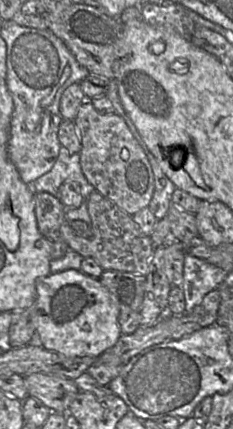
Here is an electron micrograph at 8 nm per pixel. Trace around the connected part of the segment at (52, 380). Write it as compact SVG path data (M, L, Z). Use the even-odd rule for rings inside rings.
M33 373L24 378L29 396L40 400L54 413L67 413L69 405L79 393L74 380L64 376Z

